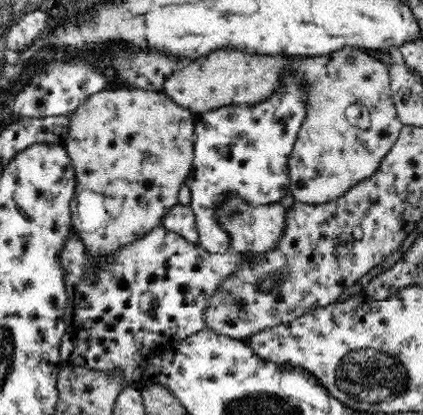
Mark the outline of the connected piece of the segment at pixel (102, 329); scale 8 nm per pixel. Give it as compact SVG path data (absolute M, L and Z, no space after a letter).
M155 228L151 234L143 236L141 240L135 240L133 244L127 244L123 250L115 252L113 256L103 258L99 264L91 264L81 238L73 230L67 246L61 254L63 268L67 274L69 284L69 296L71 302L67 306L67 336L61 344L61 358L65 360L65 366L79 366L95 372L115 372L121 374L123 388L135 388L143 372L149 368L151 358L157 354L165 354L173 344L179 344L181 340L187 340L189 336L195 336L197 332L207 332L207 308L209 300L219 292L223 280L239 272L243 266L241 254L227 252L227 254L211 254L199 244L191 244L181 234L169 230L169 228Z

